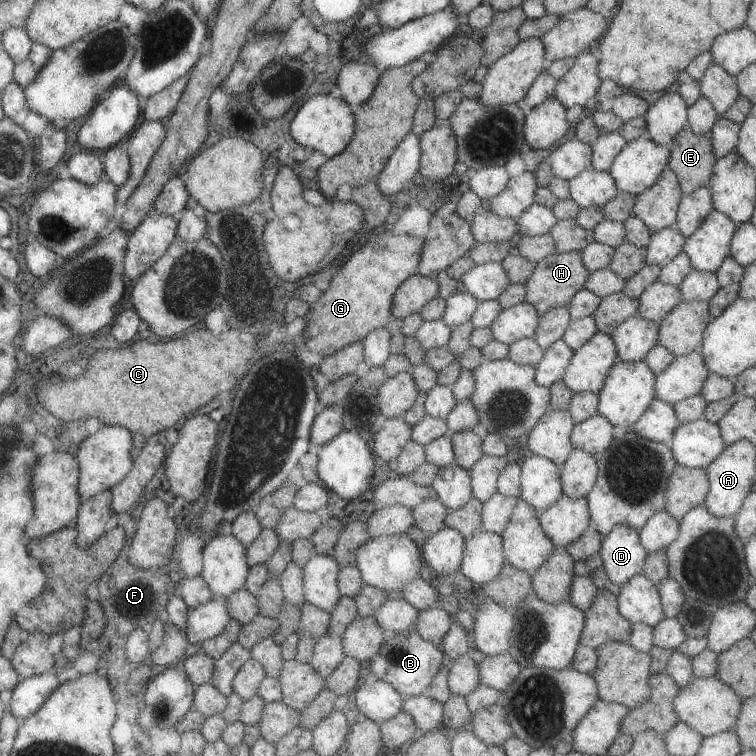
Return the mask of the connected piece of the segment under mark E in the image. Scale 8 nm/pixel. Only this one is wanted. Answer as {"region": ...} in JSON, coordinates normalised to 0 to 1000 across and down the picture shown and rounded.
{"region":[[[903,169],[890,180],[884,194],[882,222],[893,230],[901,257],[934,246],[947,213],[938,176],[923,179]]]}

